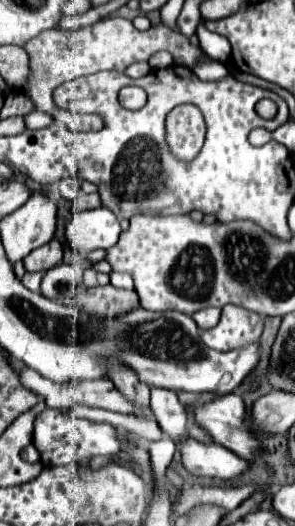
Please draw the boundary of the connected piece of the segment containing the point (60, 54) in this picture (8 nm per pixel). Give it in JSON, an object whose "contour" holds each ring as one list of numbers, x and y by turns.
{"contour":[[105,17,95,25,81,27,75,31,53,29,35,37,35,41,27,43,25,49,31,59,31,77,25,93,33,99,37,109,49,113,51,117,55,117,55,121,61,121,61,109,57,109,57,105,53,103,53,89,65,81,91,75,103,69,125,71,131,63,149,61,149,57,159,51,169,51,175,63,185,65,189,69,193,69,197,63,203,61,201,49,193,47,181,33,169,29,165,23,153,25,147,31,137,31,133,23,123,17,109,17,109,19]]}

